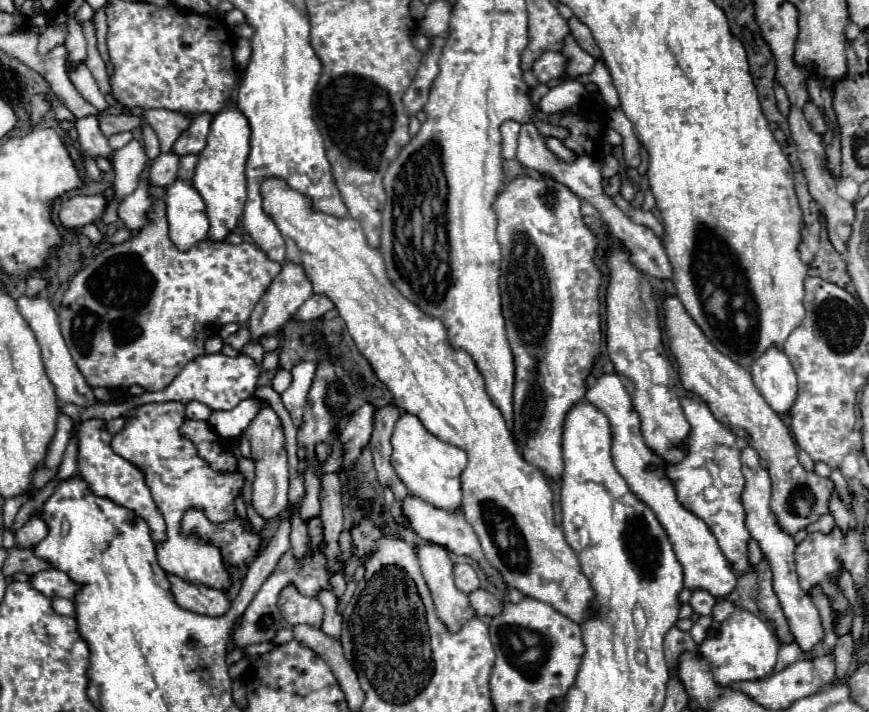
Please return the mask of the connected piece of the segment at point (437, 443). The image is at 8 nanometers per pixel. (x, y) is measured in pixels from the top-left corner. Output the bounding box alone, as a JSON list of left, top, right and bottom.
[392,412,466,510]

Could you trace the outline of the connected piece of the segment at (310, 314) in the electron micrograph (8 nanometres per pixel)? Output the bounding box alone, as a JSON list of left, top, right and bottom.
[296,294,334,320]

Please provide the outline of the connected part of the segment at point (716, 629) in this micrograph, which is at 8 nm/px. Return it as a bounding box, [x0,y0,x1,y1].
[700,602,778,686]

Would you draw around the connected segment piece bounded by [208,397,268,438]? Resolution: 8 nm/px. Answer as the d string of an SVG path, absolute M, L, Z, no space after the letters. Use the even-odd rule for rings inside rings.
M250 397L248 400L242 400L236 408L232 410L216 410L208 418L208 424L222 436L222 438L238 438L248 424L252 422L250 416L254 416L260 406L268 406L264 399Z

